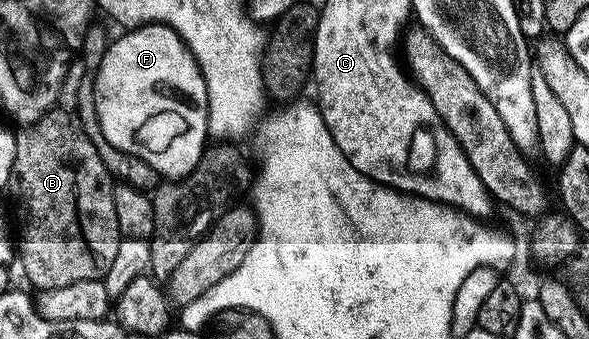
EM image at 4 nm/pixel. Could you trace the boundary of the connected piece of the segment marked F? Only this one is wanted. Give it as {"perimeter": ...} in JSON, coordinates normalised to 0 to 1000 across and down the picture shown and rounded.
{"perimeter":[[[246,68],[217,88],[214,97],[217,103],[209,103],[204,115],[190,112],[183,124],[178,168],[171,180],[168,206],[161,212],[161,319],[171,369],[171,392],[178,404],[178,416],[185,416],[199,440],[205,440],[226,463],[239,463],[239,475],[260,487],[263,507],[278,531],[316,531],[336,496],[338,475],[348,451],[345,431],[350,428],[351,410],[355,413],[351,381],[351,254],[348,251],[348,227],[338,201],[338,183],[331,177],[328,156],[317,142],[311,112],[292,80],[284,80],[278,68]]]}

